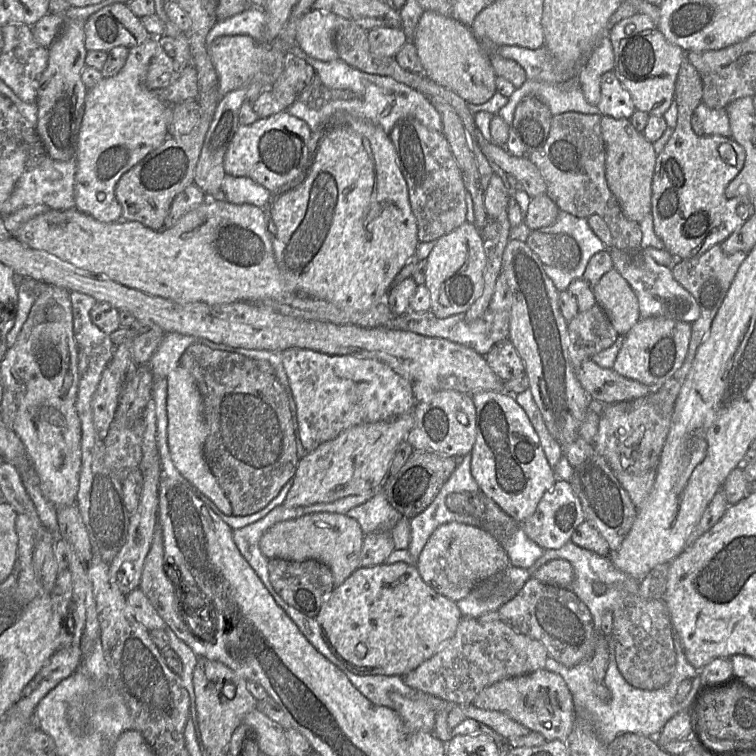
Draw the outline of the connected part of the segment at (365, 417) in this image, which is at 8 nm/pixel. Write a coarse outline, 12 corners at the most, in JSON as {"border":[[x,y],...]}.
{"border":[[281,352],[308,452],[413,411],[387,364]]}

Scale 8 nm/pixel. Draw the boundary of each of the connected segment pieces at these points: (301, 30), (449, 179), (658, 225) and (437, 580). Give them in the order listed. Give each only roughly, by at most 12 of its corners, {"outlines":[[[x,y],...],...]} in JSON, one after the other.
{"outlines":[[[312,8],[297,22],[296,43],[312,58],[339,58],[336,18]],[[413,117],[389,133],[420,242],[466,221],[442,132]],[[685,57],[677,123],[651,184],[655,234],[675,259],[701,255],[746,220],[725,196],[744,148],[696,135],[703,83]],[[445,523],[416,561],[457,602],[510,566],[486,531]]]}

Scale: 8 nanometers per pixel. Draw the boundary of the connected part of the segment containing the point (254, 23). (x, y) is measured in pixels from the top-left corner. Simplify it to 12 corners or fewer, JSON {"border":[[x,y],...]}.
{"border":[[250,6],[218,21],[206,36],[208,47],[223,35],[264,41],[266,14]]}

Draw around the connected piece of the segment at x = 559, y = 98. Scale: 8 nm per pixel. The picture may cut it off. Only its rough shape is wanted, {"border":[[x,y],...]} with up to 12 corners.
{"border":[[577,77],[563,83],[527,79],[497,115],[511,126],[516,106],[542,97],[553,116],[600,114]]}

